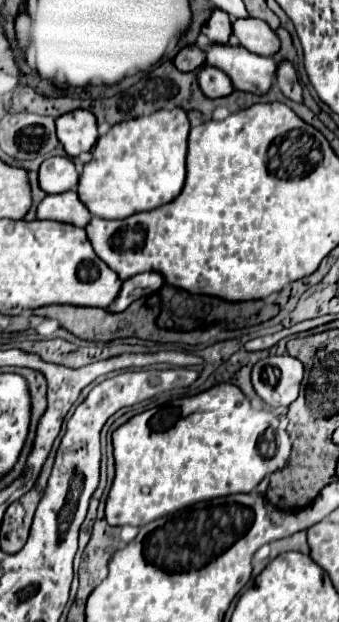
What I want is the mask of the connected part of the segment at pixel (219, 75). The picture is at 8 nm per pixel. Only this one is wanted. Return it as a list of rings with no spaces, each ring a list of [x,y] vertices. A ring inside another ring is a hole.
[[[201,66],[197,70],[197,82],[207,98],[221,98],[233,92],[233,84],[227,74],[213,66]]]

